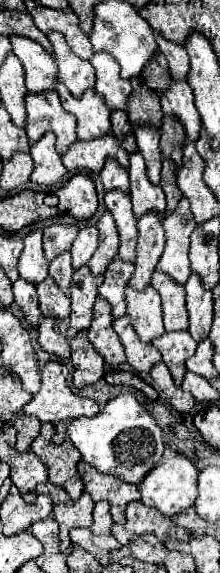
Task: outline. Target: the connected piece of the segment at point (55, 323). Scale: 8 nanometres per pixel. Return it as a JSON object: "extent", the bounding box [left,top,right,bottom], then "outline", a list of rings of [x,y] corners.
{"extent":[38,318,70,360],"outline":[[[42,318],[38,324],[38,342],[46,352],[52,352],[64,360],[70,358],[70,344],[64,336],[64,330],[60,328],[58,318]]]}

